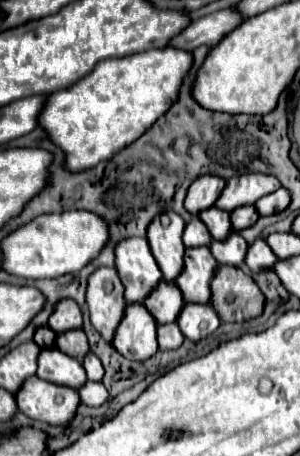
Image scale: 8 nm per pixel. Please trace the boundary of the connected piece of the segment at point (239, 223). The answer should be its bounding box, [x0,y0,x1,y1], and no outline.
[230,205,260,231]

